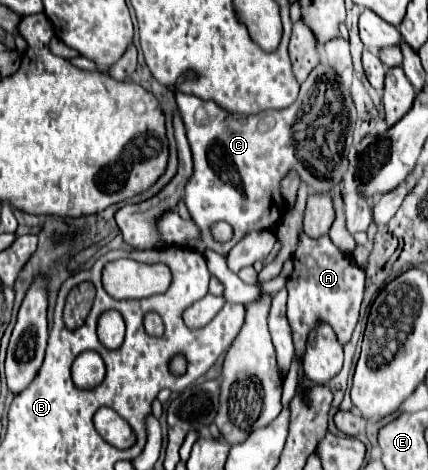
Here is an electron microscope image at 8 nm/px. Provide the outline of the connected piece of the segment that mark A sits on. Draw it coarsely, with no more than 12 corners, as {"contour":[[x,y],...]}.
{"contour":[[298,234],[288,322],[302,358],[328,322],[346,344],[364,270],[328,236]]}

